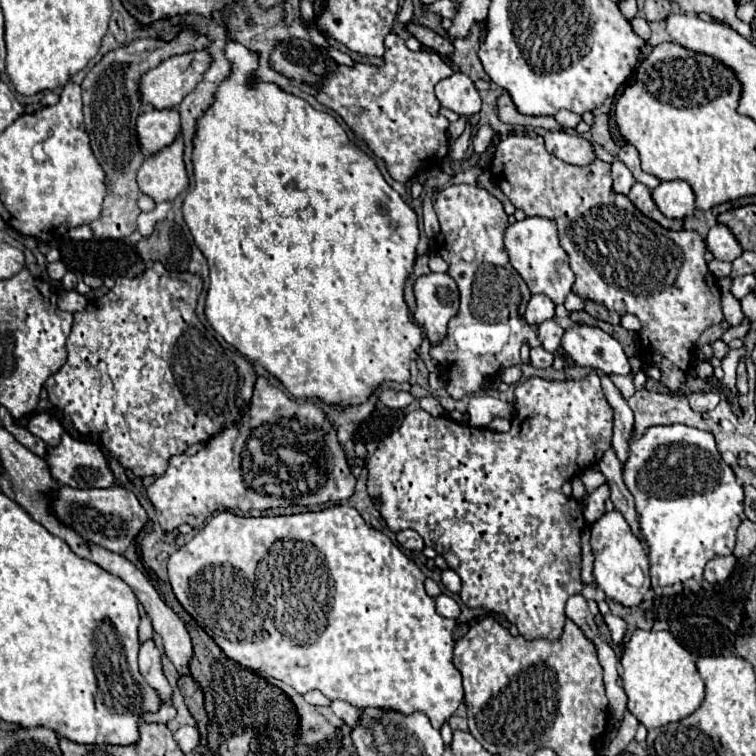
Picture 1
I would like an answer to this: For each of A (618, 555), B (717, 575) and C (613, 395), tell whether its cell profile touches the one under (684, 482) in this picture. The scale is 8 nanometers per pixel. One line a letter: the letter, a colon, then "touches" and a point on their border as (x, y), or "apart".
A: touches (649, 565)
B: touches (710, 561)
C: touches (629, 450)

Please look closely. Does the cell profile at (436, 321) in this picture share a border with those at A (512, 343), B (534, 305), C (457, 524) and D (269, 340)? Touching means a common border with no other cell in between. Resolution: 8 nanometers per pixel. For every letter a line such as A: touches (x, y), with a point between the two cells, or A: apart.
A: touches (458, 309)
B: apart
C: apart
D: touches (420, 324)

